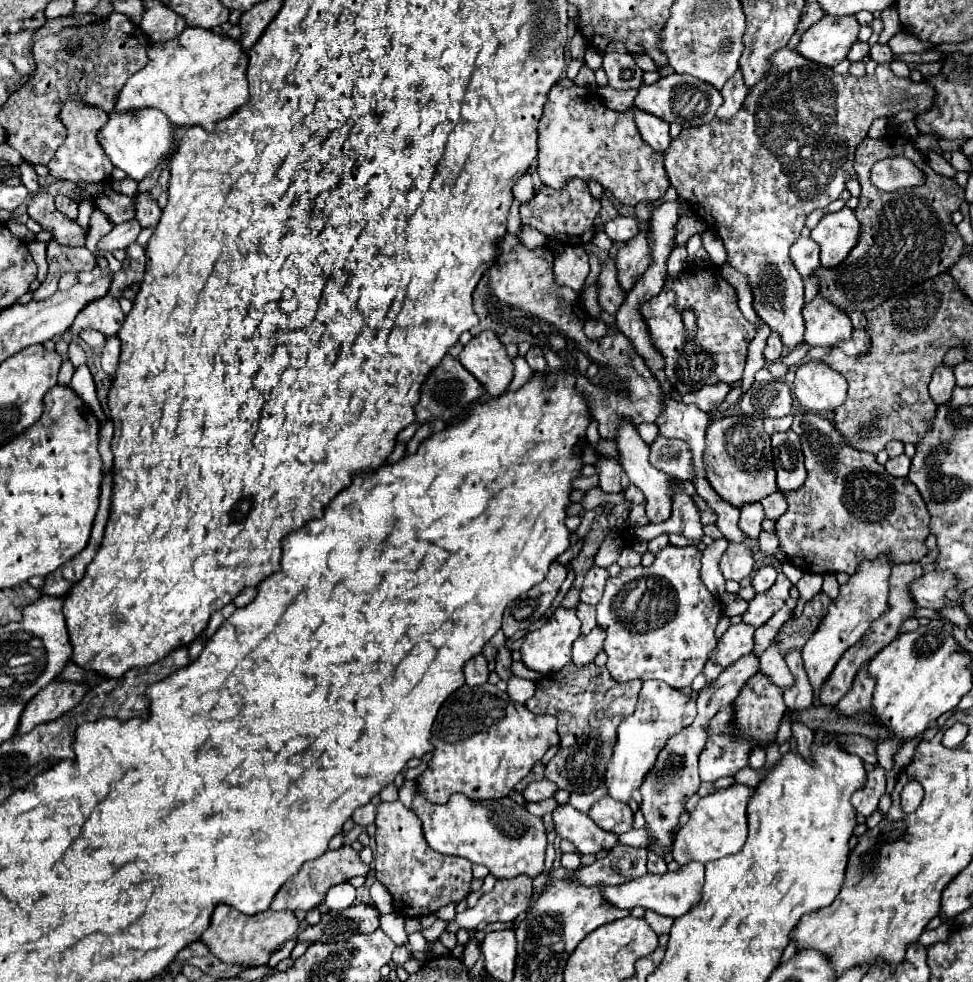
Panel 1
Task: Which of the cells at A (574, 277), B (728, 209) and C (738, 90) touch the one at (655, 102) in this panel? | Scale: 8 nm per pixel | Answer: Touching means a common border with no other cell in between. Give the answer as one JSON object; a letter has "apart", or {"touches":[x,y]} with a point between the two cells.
{"A":"apart","B":{"touches":[699,126]},"C":{"touches":[720,104]}}

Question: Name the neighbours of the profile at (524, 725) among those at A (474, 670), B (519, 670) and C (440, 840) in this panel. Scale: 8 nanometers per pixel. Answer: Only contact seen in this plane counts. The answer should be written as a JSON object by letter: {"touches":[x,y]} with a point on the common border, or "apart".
{"A":{"touches":[475,685]},"B":"apart","C":{"touches":[461,794]}}

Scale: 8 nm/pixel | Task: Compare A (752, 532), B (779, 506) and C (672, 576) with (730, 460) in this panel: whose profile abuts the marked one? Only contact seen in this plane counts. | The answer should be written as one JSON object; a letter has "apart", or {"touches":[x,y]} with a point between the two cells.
{"A":{"touches":[749,502]},"B":{"touches":[767,495]},"C":"apart"}

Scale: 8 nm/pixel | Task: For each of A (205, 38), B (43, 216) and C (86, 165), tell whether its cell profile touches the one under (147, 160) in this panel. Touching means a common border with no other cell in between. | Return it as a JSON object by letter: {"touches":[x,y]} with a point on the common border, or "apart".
{"A":{"touches":[153,108]},"B":"apart","C":{"touches":[101,145]}}

